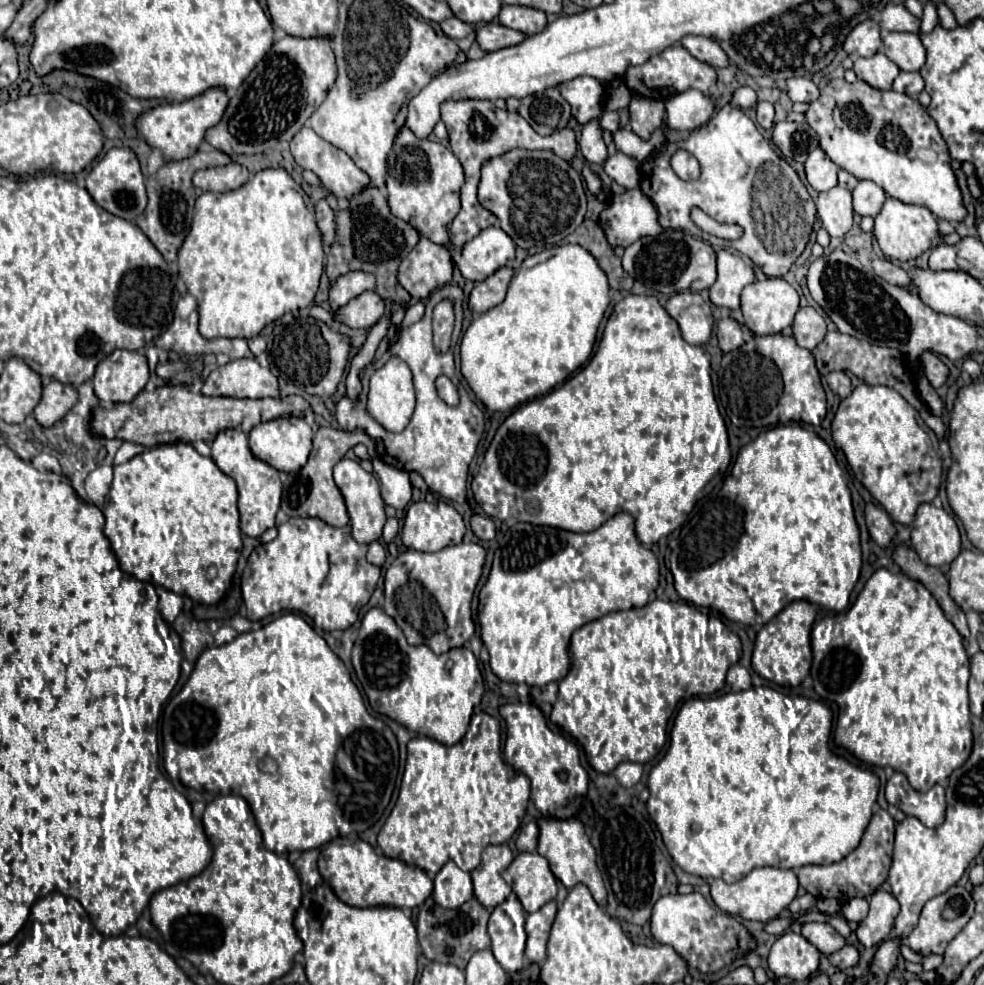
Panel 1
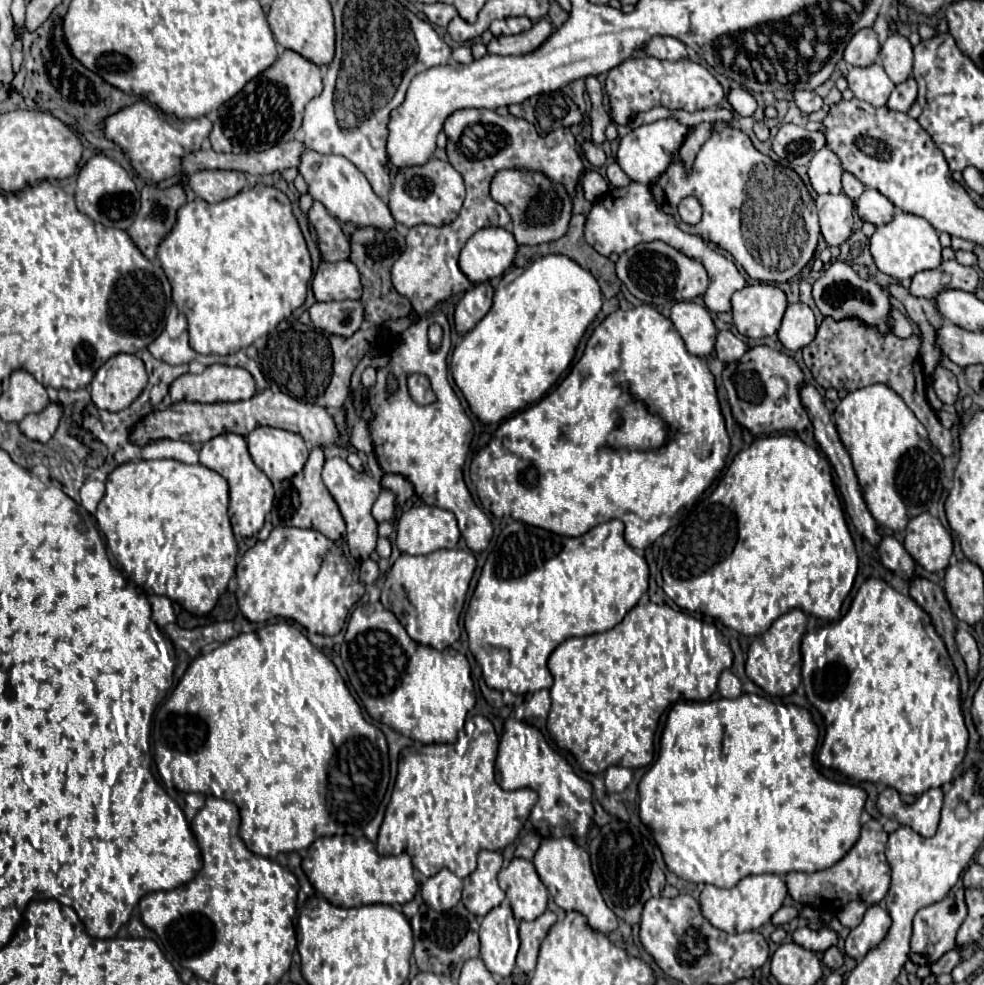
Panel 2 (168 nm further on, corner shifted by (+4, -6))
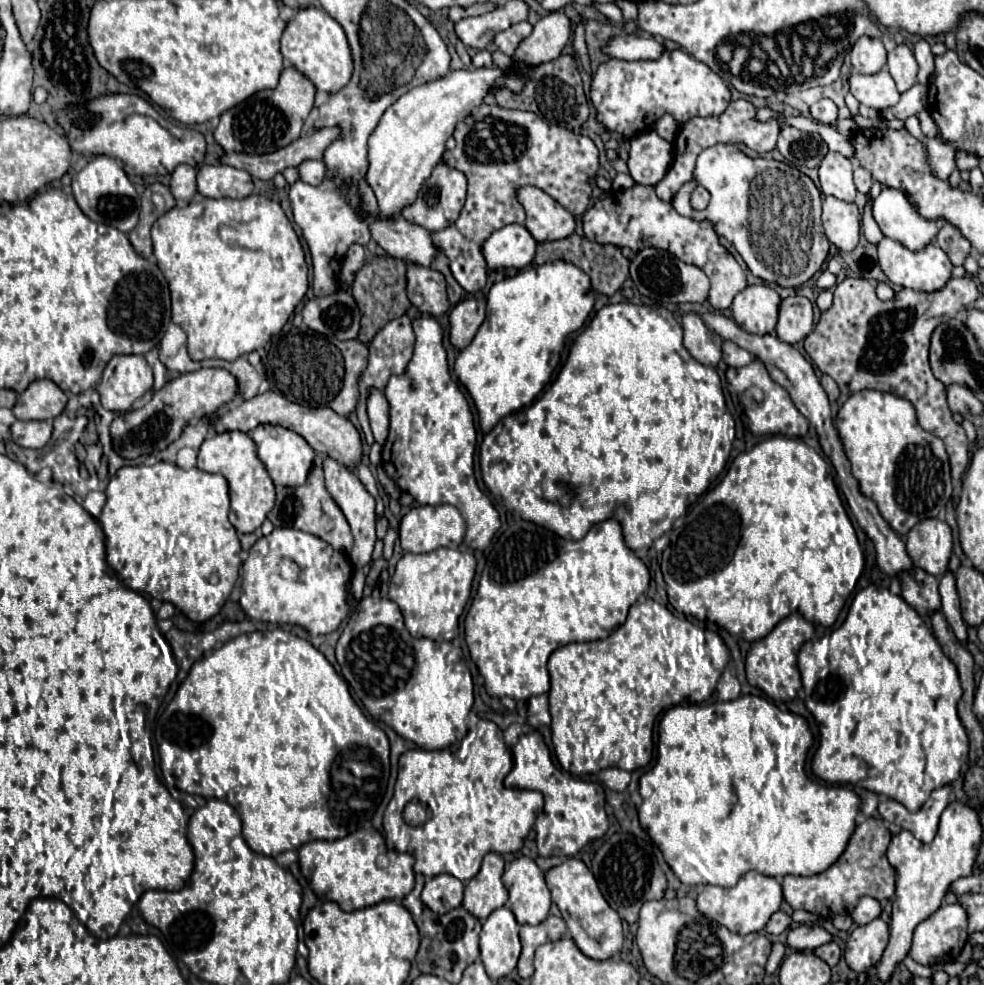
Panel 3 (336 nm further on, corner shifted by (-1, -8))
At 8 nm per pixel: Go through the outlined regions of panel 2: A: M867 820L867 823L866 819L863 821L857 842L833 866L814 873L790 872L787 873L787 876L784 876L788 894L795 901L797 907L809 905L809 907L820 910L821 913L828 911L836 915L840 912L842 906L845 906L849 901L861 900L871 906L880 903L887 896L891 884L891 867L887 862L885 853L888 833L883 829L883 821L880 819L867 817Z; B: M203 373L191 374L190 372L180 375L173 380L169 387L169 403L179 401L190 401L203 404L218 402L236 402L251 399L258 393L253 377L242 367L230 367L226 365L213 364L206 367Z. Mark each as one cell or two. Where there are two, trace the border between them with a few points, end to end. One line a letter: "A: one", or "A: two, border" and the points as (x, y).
A: one
B: one

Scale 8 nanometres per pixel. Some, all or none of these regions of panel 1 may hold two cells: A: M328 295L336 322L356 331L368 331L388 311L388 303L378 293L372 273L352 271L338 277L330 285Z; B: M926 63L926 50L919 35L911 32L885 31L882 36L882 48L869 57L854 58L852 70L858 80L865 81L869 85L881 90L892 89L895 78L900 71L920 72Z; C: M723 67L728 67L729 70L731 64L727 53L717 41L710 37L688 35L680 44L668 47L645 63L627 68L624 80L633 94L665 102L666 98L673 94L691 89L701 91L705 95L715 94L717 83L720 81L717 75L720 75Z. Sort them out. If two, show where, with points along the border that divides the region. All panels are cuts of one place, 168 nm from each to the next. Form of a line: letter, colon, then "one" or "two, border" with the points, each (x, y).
A: two, border (376, 289), (361, 292), (343, 307), (333, 312)
B: two, border (880, 49), (890, 60), (900, 70)
C: two, border (680, 44), (697, 59), (710, 64), (719, 71)

